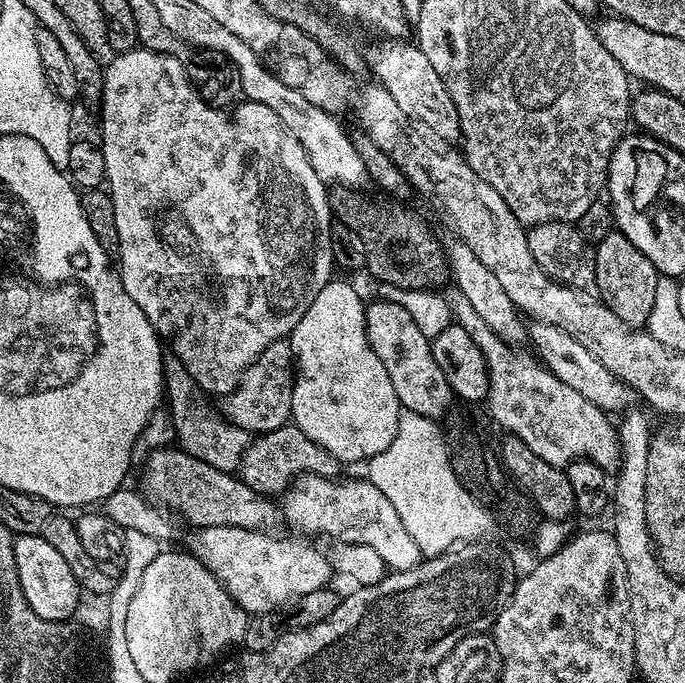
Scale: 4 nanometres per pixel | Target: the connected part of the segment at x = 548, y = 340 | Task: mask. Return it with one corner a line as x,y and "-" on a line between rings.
538,320
527,325
526,336
530,344
532,340
531,351
536,360
562,382
566,382
566,386
578,390
582,398
590,398
590,402
594,402
594,406
598,406
603,412
620,414
631,409
635,405
632,403
637,403
638,397
631,386
610,374
610,370
606,370
606,366
602,366
602,362
598,362
598,358
594,358
594,354
590,354
586,346
582,346
582,342
574,342
574,338
566,334
566,330
558,330
558,326
550,326

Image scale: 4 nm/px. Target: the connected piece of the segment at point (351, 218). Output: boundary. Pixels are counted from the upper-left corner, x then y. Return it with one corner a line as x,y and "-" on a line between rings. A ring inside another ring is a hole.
337,187
331,197
332,214
349,227
360,240
367,257
366,272
379,283
393,283
402,288
427,289
437,280
448,284
448,257
445,245
428,229
416,212
400,204
375,204
359,191

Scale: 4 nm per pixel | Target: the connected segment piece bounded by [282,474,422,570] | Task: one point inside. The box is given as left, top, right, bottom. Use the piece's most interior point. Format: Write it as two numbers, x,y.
327,504

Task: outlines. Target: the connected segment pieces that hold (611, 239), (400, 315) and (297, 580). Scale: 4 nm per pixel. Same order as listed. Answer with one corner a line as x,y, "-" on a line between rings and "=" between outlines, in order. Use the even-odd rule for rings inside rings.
618,230
611,231
601,238
600,245
594,253
596,261
594,288
598,293
598,299
607,308
614,310
614,314
618,314
618,318
622,318
626,326
643,329
650,318
650,310
654,307
654,293
661,275
656,271
654,262
650,262
650,258
646,258
646,254
642,254
642,250
638,250
638,246
634,246
634,242
626,238
626,234
=
379,298
373,301
364,309
366,334
374,354
378,354
382,366
386,366
390,382
394,382
394,394
398,394
401,409
439,421
449,411
454,397
446,383
446,374
442,374
438,362
434,362
431,339
418,330
417,323
402,306
=
210,526
189,531
187,551
191,552
228,593
239,608
249,614
275,612
282,604
295,601
297,597
310,594
311,591
325,587
328,576
333,575
329,557
324,556
312,544
303,544
300,540
279,540
271,531
238,526

